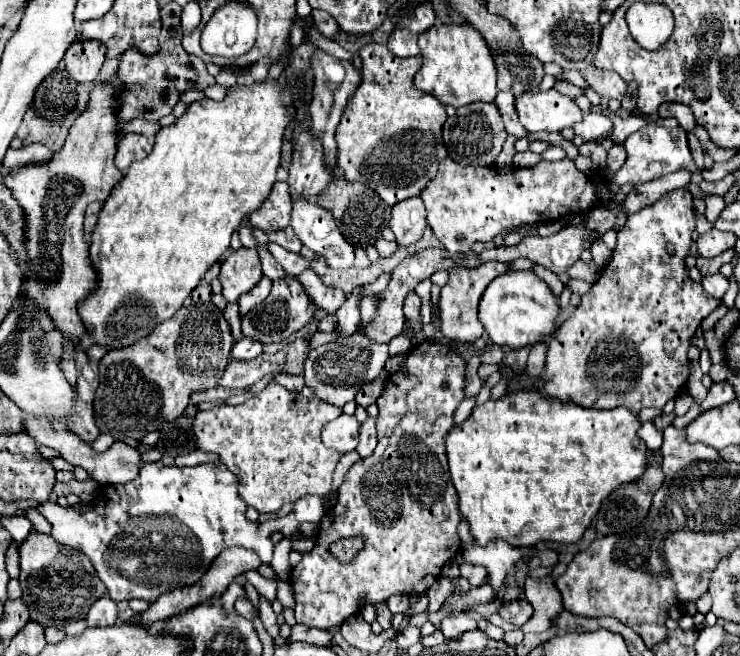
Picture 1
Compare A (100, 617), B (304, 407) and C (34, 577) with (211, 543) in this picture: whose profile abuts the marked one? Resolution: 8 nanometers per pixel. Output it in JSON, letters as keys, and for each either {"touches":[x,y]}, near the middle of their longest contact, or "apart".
{"A":{"touches":[111,598]},"B":{"touches":[237,482]},"C":{"touches":[85,555]}}

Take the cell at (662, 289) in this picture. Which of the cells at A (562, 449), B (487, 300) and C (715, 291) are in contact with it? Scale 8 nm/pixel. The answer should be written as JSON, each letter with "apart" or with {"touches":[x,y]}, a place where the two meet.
{"A":{"touches":[587,407]},"B":{"touches":[558,327]},"C":{"touches":[708,293]}}

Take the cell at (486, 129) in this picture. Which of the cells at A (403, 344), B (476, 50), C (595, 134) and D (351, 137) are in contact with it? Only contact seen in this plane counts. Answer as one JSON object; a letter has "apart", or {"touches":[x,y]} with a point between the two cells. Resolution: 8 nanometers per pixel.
{"A":"apart","B":{"touches":[476,101]},"C":"apart","D":{"touches":[442,137]}}

